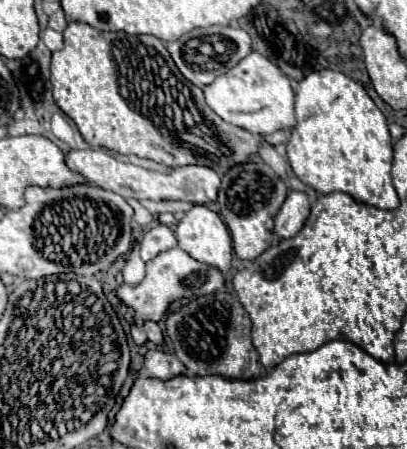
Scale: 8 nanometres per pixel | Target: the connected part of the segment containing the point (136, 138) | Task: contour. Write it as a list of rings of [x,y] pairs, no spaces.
[[[69,22],[63,32],[63,48],[51,56],[51,84],[57,106],[77,124],[83,140],[91,146],[103,146],[119,154],[137,154],[171,168],[203,164],[217,172],[225,172],[229,166],[247,162],[257,154],[259,140],[237,126],[231,128],[221,122],[205,104],[203,92],[183,78],[165,46],[155,36],[101,32],[83,22]]]

